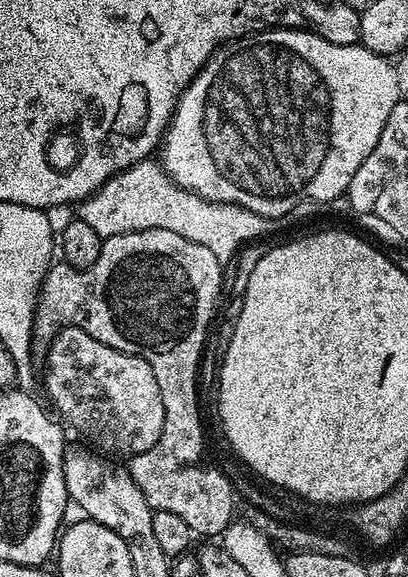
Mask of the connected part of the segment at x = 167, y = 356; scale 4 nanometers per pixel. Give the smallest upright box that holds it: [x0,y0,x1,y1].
[33,230,235,539]

